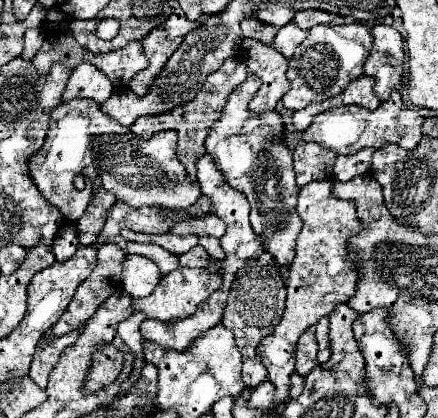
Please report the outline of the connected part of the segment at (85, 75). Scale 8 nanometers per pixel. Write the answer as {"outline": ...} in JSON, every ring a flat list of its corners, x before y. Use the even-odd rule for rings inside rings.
{"outline":[[80,63,76,69,72,69,62,101,92,99,102,105,112,95,112,91,114,87,108,83,108,79,104,79,102,71,96,71,96,67,90,63]]}

